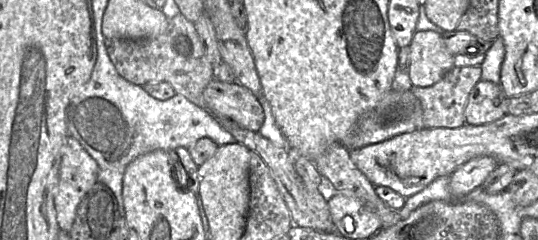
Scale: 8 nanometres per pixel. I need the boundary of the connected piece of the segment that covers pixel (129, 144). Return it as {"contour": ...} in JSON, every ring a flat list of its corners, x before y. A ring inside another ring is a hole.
{"contour":[[94,19,94,26,96,31,96,42,97,42,97,59,95,62,95,65,93,67,91,76,87,83,80,89,80,91,72,98,72,100,69,102,67,108,66,108,66,124,68,128,68,134,69,136,75,138,79,144,82,146,82,148,90,155,90,157,96,162,98,166,98,181,104,183,107,185,112,192,114,193,117,204,118,204,118,211,120,214,120,217,125,217,125,209,124,209,124,202,123,202,123,195,122,195,122,182,123,182,123,176,126,167,137,157,144,155,146,153,155,151,155,150,163,150,163,151,170,151,173,149,176,149,178,147,184,147,189,149,197,140,200,138,210,138,217,146,232,144,232,143,238,143,235,138,228,133,226,130,224,130,218,120,206,109,202,107,198,107,191,101,189,101,186,97,175,94,173,97,167,99,167,100,158,100,153,97,151,97,142,86,138,86,135,84,132,84,128,81,126,81,124,78,122,78,116,71,114,65,112,64,107,50,105,46,105,38,102,33,102,21,96,22]]}

